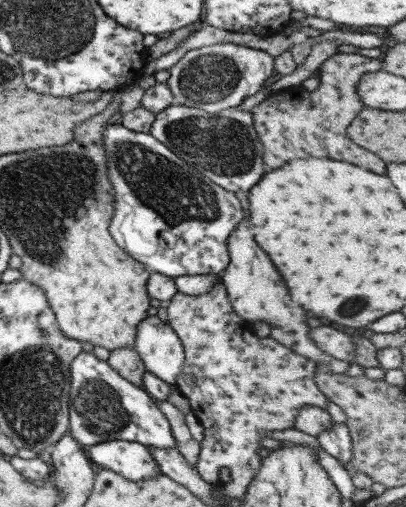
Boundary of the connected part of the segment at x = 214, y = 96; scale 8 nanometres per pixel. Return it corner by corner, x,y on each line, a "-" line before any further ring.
230,42
214,44
186,52
169,70
170,75
166,83
173,94
174,104
214,113
224,109
234,109
248,96
254,96
256,92
259,92
263,86
276,77
274,63
275,58
260,49
238,46

